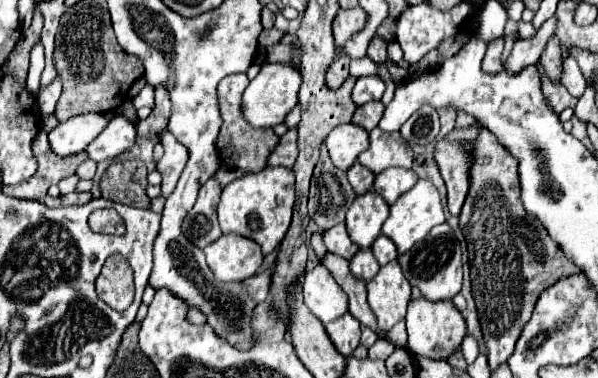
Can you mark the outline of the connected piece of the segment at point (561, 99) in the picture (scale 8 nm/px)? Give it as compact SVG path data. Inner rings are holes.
M538 63L538 69L540 69L540 73L542 73L542 85L544 85L544 93L546 93L546 97L550 99L550 103L554 105L552 109L554 111L558 111L558 113L562 113L562 109L566 109L568 105L576 105L576 101L578 99L574 99L568 91L566 91L566 87L564 85L556 85L556 83L552 83L548 77L546 77L546 73L544 73L544 69L542 69L542 65Z

